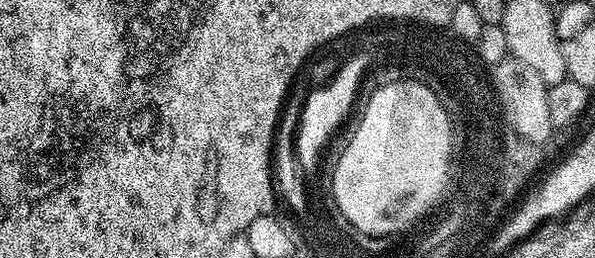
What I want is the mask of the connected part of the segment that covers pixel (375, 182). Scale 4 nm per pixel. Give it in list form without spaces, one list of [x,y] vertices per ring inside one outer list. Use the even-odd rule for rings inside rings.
[[[414,80],[382,85],[364,104],[360,124],[353,129],[332,171],[330,198],[337,203],[343,216],[362,233],[399,236],[425,214],[424,219],[445,198],[452,167],[452,122],[436,94],[425,83]]]

